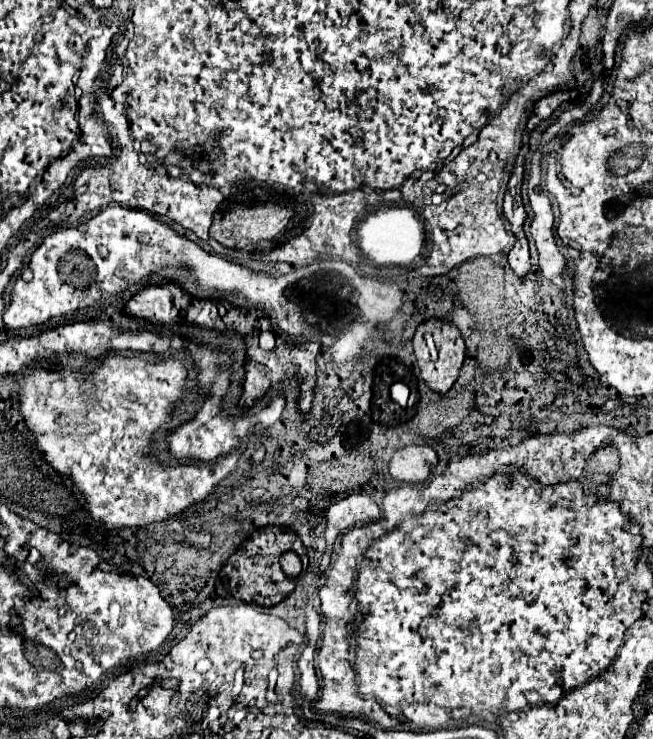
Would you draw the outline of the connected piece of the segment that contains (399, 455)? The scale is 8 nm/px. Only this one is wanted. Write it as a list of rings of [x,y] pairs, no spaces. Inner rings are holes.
[[[405,446],[403,450],[395,452],[389,472],[397,480],[421,484],[427,480],[427,468],[435,468],[437,462],[439,458],[429,446]]]

